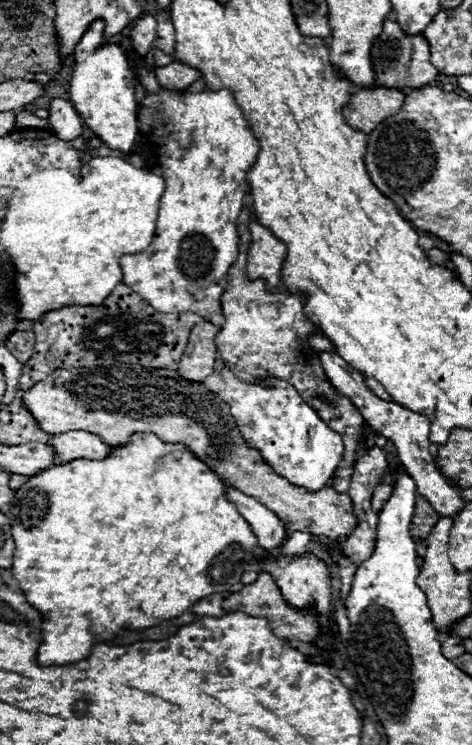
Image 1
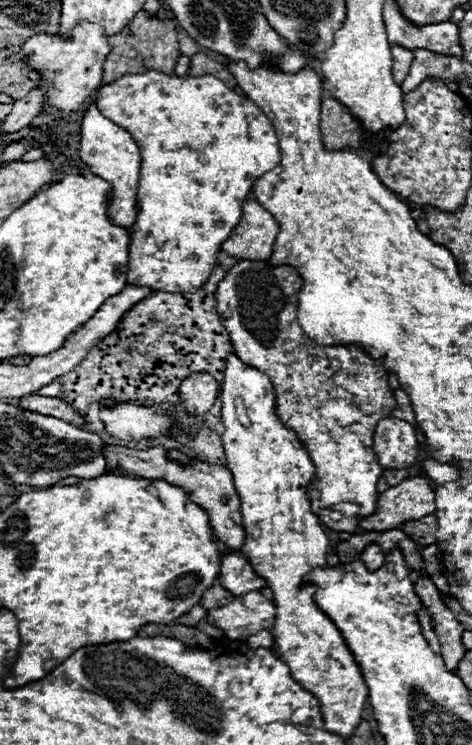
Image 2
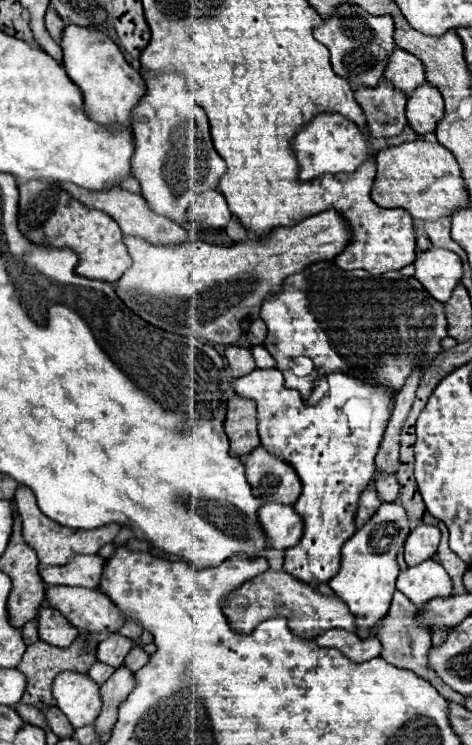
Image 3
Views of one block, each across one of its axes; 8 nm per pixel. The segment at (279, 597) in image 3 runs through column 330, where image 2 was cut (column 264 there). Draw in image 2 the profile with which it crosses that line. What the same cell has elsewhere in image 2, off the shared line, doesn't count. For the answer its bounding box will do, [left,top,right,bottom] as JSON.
[206,592,276,640]

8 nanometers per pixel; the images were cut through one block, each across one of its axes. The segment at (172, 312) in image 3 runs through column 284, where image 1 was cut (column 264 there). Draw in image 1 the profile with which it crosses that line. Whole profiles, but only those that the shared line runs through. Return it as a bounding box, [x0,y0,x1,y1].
[246,220,286,290]

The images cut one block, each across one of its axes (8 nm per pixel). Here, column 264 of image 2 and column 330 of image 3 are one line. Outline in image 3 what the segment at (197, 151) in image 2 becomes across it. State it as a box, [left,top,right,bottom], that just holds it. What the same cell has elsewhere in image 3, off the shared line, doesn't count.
[292,114,374,180]

